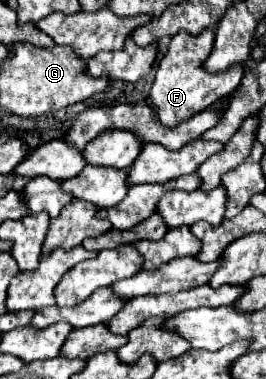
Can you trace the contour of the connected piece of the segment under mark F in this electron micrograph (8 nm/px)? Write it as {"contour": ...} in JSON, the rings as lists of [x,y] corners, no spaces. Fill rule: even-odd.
{"contour":[[[178,31],[172,41],[170,47],[166,51],[166,55],[162,57],[158,69],[156,69],[156,77],[150,89],[150,107],[154,111],[154,117],[164,125],[174,129],[178,123],[194,117],[196,113],[204,111],[206,107],[210,107],[212,103],[216,103],[222,97],[228,97],[240,83],[242,79],[242,71],[244,65],[236,65],[230,67],[230,71],[212,75],[206,73],[202,69],[202,63],[206,61],[206,57],[212,51],[212,43],[214,43],[214,31],[202,31],[200,35],[190,35],[186,31]]]}

